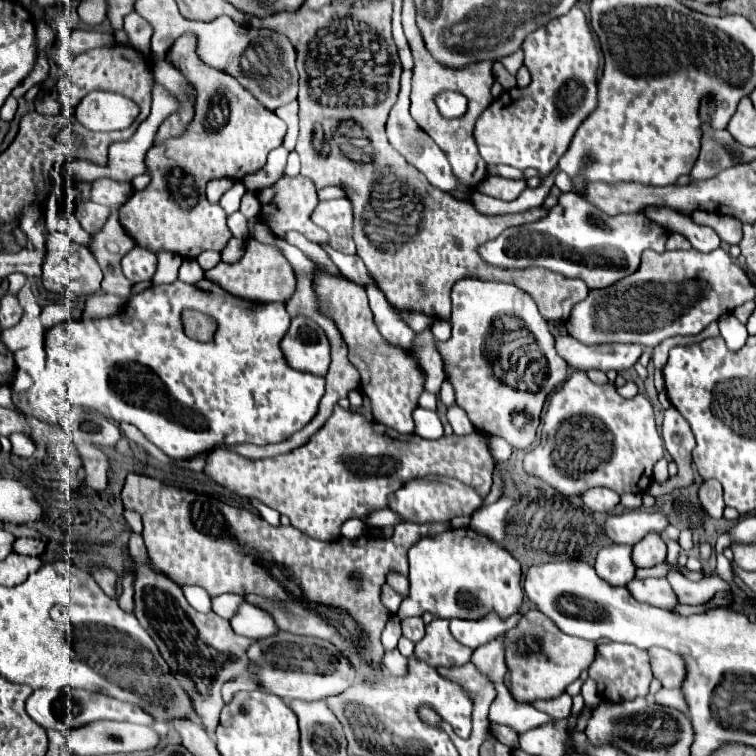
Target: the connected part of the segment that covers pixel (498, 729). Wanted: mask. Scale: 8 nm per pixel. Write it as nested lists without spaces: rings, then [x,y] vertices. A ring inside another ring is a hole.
[[[490,722],[490,726],[488,726],[488,728],[490,728],[490,734],[492,734],[498,742],[506,744],[508,748],[518,748],[518,734],[514,734],[514,730],[512,730],[510,726]]]

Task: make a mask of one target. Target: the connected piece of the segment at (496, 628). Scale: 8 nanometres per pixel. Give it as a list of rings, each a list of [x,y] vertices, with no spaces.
[[[490,612],[480,620],[452,618],[450,626],[452,626],[452,634],[456,640],[460,640],[460,642],[464,642],[464,646],[472,646],[476,650],[478,646],[494,640],[496,636],[512,630],[520,620],[522,620],[522,612],[516,612],[508,618],[500,618],[496,612]]]

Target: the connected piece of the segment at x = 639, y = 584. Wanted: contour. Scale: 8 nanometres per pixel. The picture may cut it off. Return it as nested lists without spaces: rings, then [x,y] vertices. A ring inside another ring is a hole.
[[[634,578],[632,582],[626,584],[626,588],[630,590],[630,594],[636,600],[652,604],[652,606],[658,606],[658,608],[672,610],[678,604],[676,594],[670,588],[666,578],[644,578],[644,580]]]

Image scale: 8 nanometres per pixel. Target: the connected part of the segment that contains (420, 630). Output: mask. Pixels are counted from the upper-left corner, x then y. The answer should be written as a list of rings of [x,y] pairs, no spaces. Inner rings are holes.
[[[418,616],[418,618],[406,618],[406,620],[402,620],[402,634],[406,638],[410,638],[412,642],[422,640],[424,638],[424,622],[422,622],[422,618]]]

